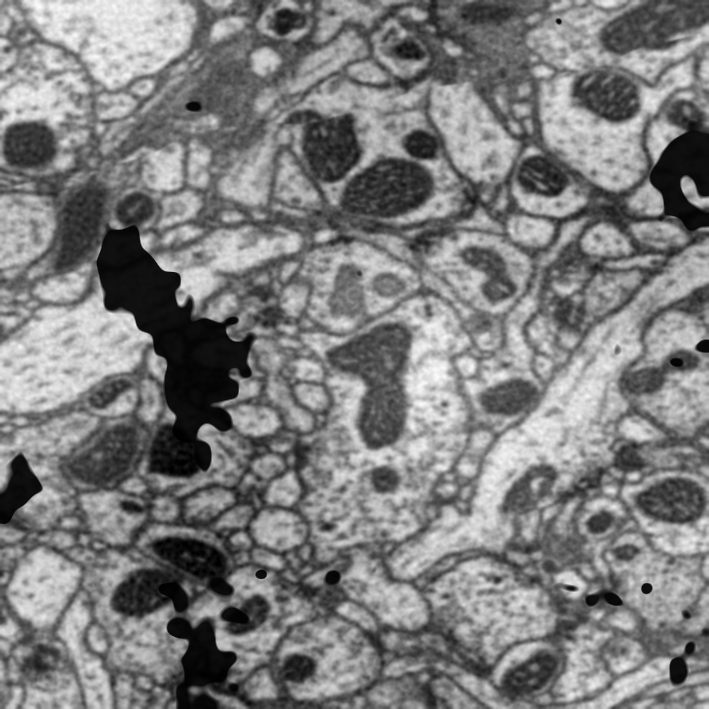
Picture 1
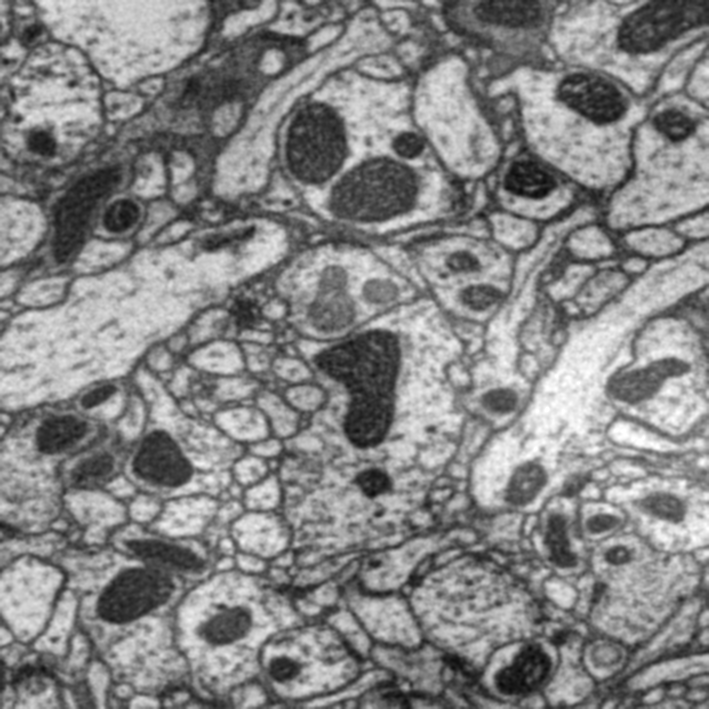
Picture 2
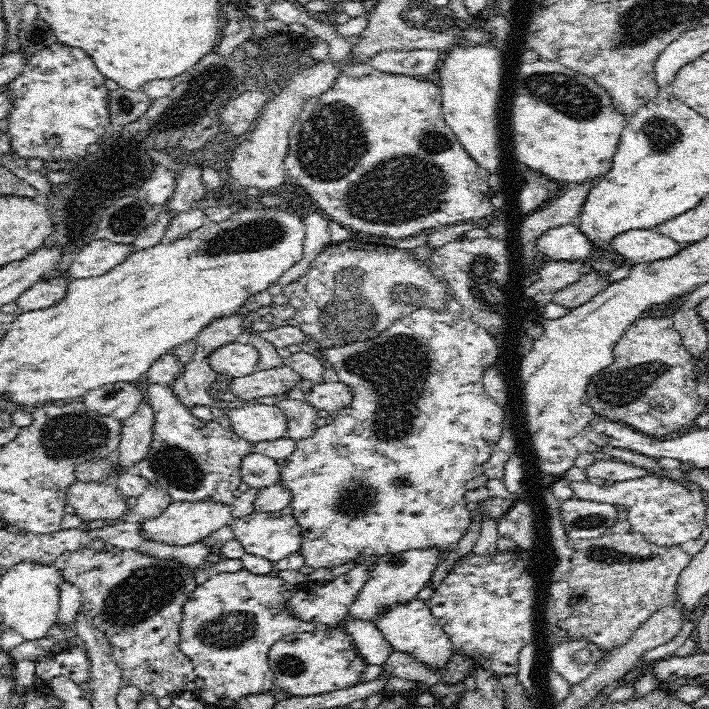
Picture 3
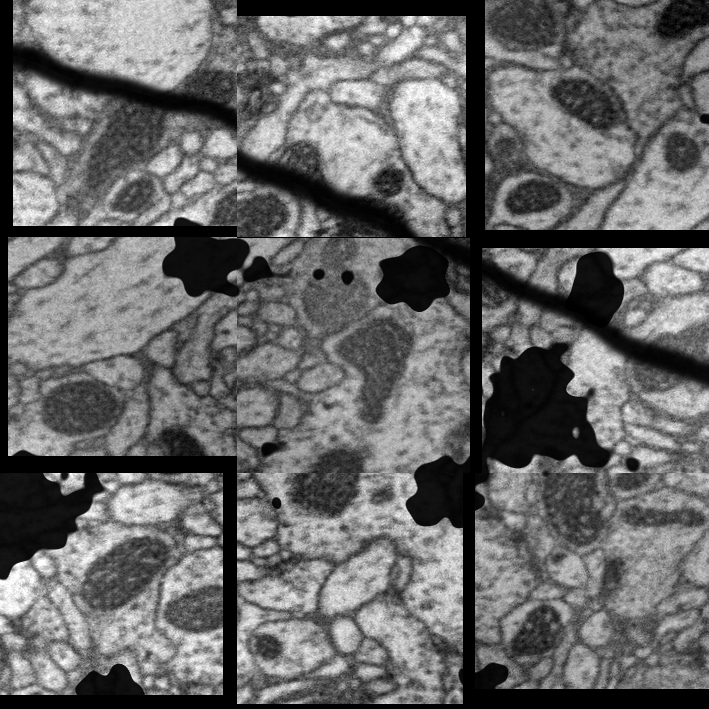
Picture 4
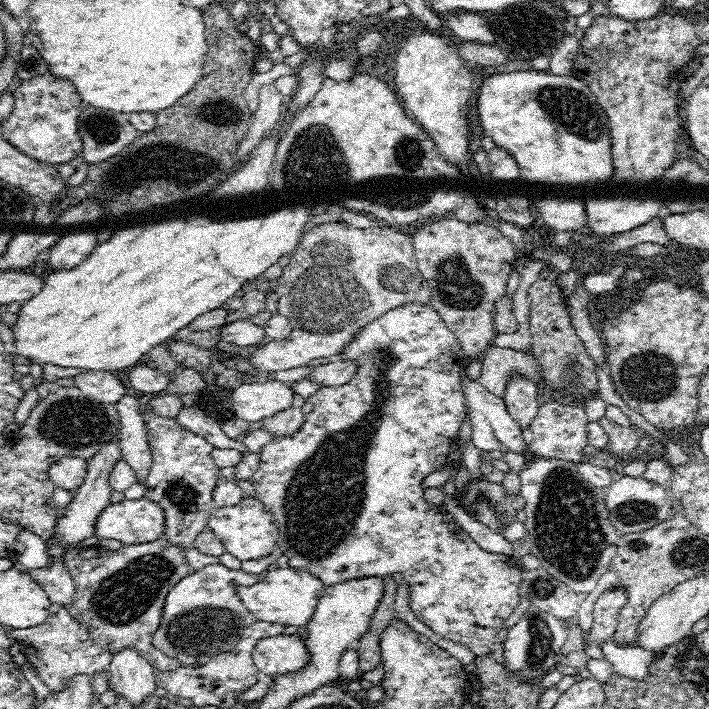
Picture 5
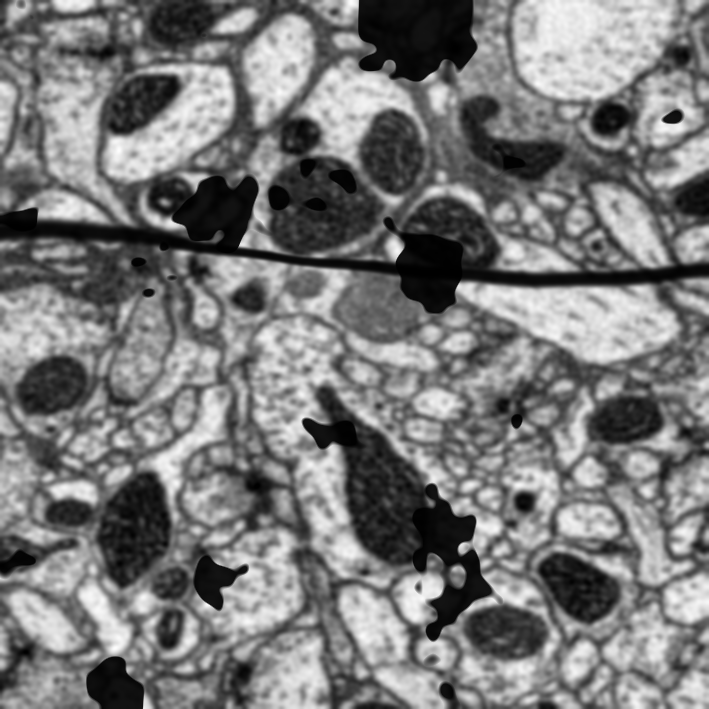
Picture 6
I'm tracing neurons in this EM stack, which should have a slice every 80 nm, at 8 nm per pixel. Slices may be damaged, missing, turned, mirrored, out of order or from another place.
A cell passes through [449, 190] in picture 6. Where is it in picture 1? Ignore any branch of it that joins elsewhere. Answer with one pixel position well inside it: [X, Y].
[59, 354]

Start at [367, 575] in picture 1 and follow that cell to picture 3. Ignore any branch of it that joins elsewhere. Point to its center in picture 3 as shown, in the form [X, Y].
[408, 626]

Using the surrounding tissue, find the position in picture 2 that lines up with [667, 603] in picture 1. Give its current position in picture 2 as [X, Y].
[655, 606]

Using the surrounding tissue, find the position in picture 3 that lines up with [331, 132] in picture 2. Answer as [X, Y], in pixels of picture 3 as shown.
[350, 132]

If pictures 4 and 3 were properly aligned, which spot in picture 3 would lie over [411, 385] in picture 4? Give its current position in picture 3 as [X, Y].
[435, 406]

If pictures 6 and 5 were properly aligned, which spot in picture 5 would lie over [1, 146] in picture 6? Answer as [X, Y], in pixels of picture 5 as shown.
[708, 154]

